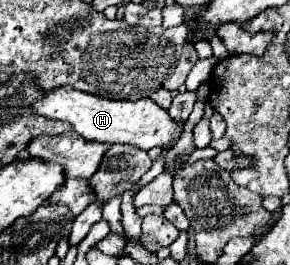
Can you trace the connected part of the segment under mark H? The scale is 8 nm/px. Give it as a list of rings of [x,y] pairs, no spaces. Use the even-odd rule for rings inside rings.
[[[64,88],[64,90],[50,90],[46,98],[34,104],[34,112],[46,118],[70,122],[74,130],[86,140],[104,142],[104,144],[132,144],[142,150],[150,150],[154,146],[166,148],[172,142],[180,140],[184,132],[184,122],[170,118],[170,114],[150,98],[108,100],[80,90]]]

